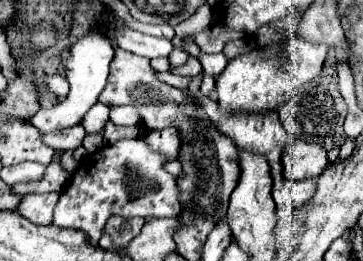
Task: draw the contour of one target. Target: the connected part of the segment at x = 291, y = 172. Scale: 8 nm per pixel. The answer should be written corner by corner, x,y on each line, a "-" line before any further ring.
293,140
283,154
283,174
287,180
317,178
327,164
327,150
305,140

